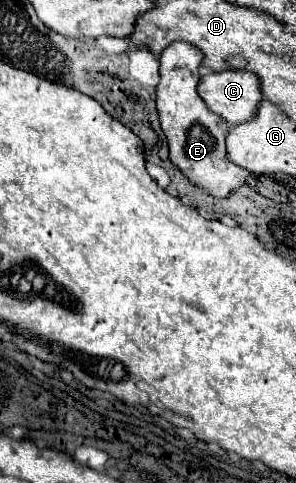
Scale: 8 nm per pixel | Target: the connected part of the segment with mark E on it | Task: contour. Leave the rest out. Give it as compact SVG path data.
M175 41L169 47L165 47L161 53L161 83L157 85L155 101L161 117L161 127L169 141L171 161L189 177L191 183L205 189L213 197L223 199L231 191L241 187L249 173L243 167L237 167L229 161L225 149L229 125L219 115L211 113L203 99L197 95L201 63L203 53L185 41Z

